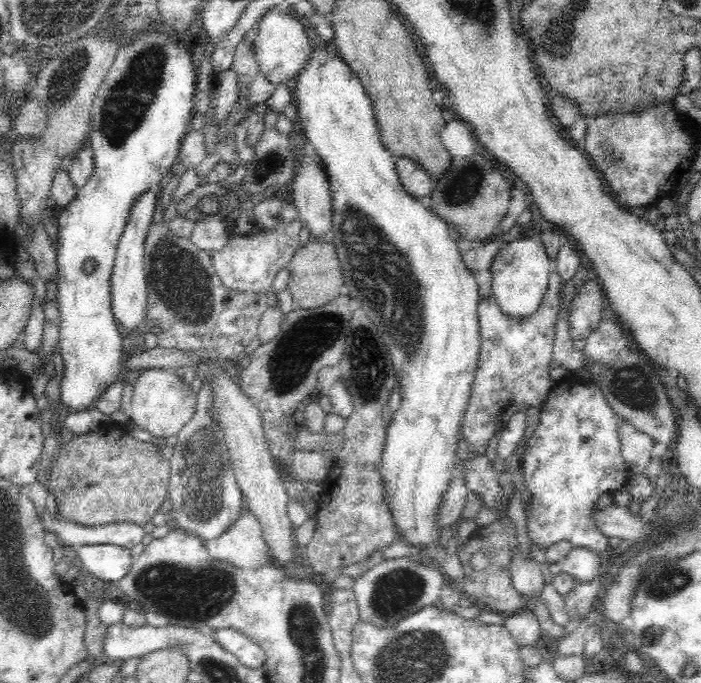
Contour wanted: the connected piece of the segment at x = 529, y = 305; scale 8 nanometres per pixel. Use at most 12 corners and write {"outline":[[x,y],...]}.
{"outline":[[516,236],[492,260],[492,296],[512,320],[548,294],[544,244]]}

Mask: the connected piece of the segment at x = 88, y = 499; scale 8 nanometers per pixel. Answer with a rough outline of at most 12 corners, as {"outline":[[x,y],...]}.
{"outline":[[116,428],[74,436],[46,488],[78,526],[160,512],[170,460]]}

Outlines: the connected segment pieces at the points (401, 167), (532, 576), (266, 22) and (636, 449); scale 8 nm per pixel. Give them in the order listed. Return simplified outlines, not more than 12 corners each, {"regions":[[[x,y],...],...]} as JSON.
{"regions":[[[396,158],[400,182],[416,200],[430,196],[434,180],[424,166]],[[522,552],[512,556],[512,586],[524,598],[542,598],[542,566]],[[270,8],[252,46],[274,86],[292,86],[312,54],[304,26]],[[618,422],[624,464],[644,476],[656,442],[630,422]]]}

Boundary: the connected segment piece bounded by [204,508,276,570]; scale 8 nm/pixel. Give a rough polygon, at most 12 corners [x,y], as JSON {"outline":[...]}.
{"outline":[[244,508],[210,556],[242,570],[276,566],[260,520]]}

